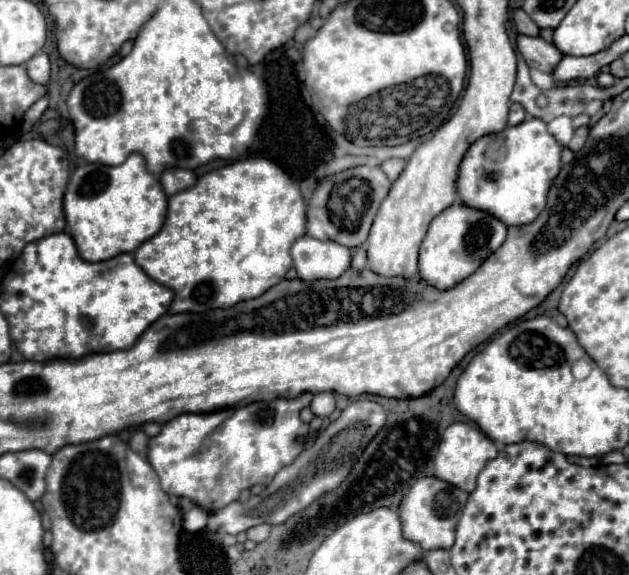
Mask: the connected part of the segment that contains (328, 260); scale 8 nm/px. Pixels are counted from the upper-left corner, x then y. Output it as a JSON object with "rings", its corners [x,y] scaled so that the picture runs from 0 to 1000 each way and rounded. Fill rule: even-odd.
{"rings":[[[479,410],[463,428],[466,463],[485,490],[507,483],[539,483],[558,459],[558,435],[536,421],[510,421],[494,410]]]}

